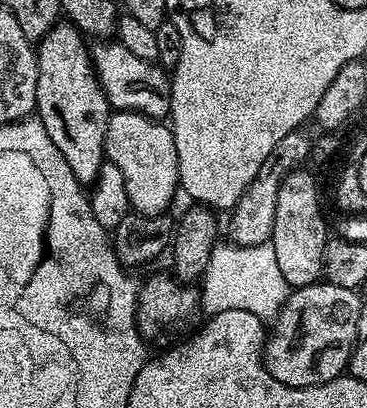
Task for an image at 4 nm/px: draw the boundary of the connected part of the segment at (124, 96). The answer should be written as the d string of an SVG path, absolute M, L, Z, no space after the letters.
M120 41L94 42L91 58L113 111L138 111L140 115L159 120L164 120L169 115L171 79L157 63L139 61L139 57L134 57Z

